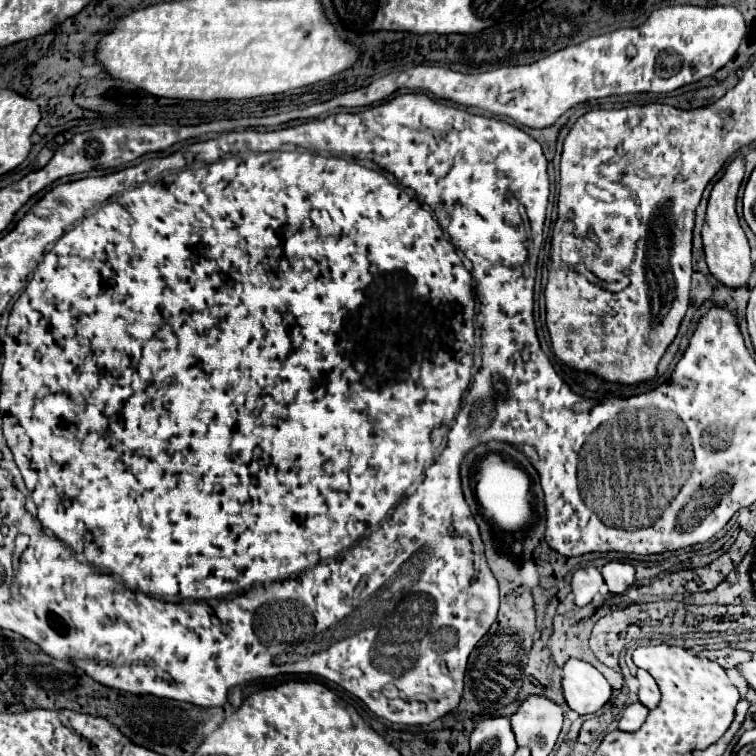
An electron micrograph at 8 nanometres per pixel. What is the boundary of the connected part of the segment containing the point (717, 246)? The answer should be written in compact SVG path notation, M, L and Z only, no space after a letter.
M735 158L727 166L723 178L711 190L705 224L703 224L703 230L701 230L703 250L705 250L705 260L707 260L709 272L713 274L715 280L719 280L721 284L725 284L727 288L747 286L751 270L753 270L749 242L747 242L747 236L745 236L745 232L743 232L743 228L739 224L739 216L735 212L737 192L739 192L743 174L745 174L745 162L743 162L743 158Z

